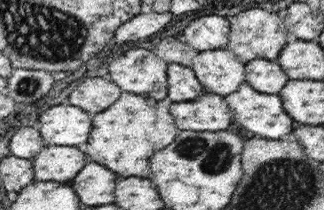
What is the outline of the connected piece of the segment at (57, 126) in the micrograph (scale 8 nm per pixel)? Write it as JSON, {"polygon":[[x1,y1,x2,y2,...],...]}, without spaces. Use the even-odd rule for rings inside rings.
{"polygon":[[54,105,39,116,38,128,46,145,86,145,92,129,92,115,81,107]]}

